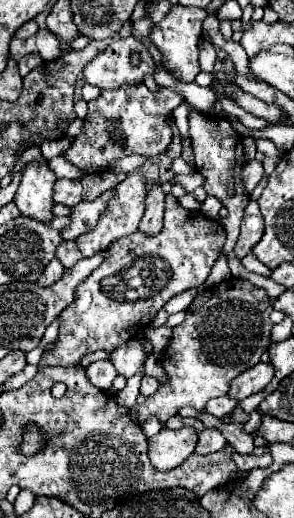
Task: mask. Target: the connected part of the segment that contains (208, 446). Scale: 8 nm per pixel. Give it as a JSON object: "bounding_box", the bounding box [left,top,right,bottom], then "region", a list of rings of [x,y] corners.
{"bounding_box":[195,428,227,454],"region":[[[205,428],[201,434],[199,434],[199,442],[195,446],[195,454],[211,454],[215,450],[221,450],[223,446],[227,444],[227,440],[223,438],[223,434],[215,428]]]}

